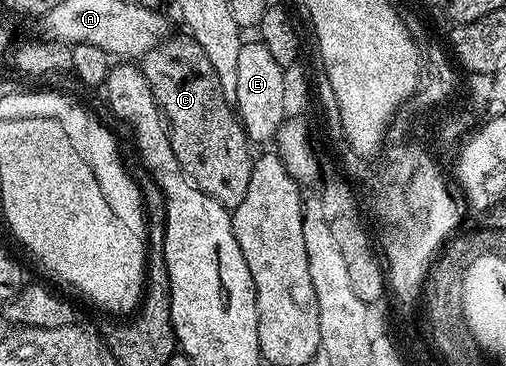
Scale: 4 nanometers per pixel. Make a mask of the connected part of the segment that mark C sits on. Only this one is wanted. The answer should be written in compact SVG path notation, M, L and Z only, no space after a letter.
M191 36L185 38L165 37L157 46L151 48L139 59L139 65L147 84L151 84L151 96L155 96L155 104L161 109L161 117L165 119L165 130L171 140L171 152L175 152L175 160L183 168L183 172L194 182L204 194L211 196L219 205L233 211L247 194L247 183L251 180L254 151L249 138L241 126L236 109L223 96L223 88L219 84L219 76L215 68L211 68L211 60L207 60L207 52L199 48L199 44Z

